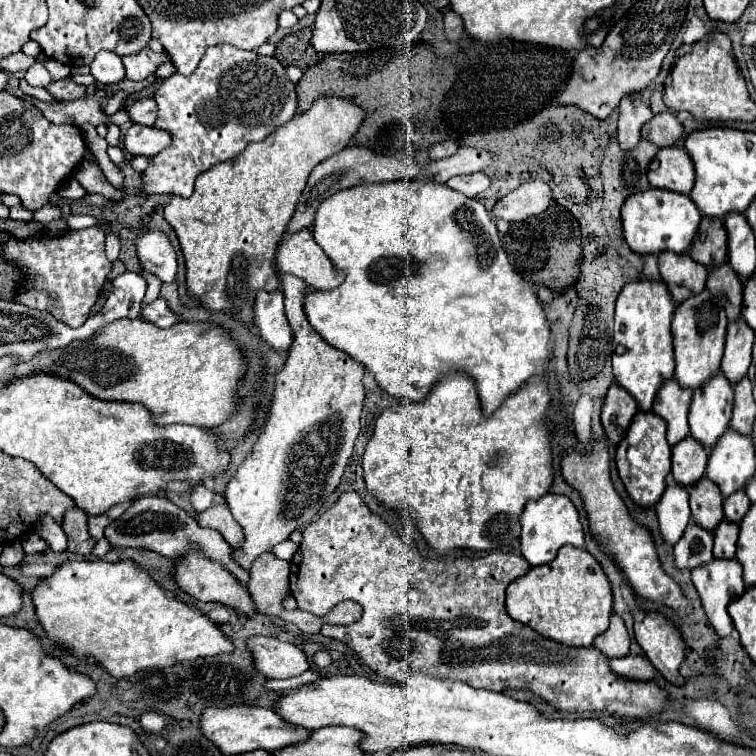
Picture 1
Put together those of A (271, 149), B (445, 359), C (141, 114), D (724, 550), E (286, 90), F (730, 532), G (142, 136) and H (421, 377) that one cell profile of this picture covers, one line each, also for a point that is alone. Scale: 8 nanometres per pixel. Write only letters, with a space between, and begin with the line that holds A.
A
B H
C
D F
E
G

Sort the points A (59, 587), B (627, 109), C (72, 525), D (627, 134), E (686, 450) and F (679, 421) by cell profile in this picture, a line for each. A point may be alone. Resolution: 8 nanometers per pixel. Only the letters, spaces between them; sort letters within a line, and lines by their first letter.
A
B D
C
E
F

